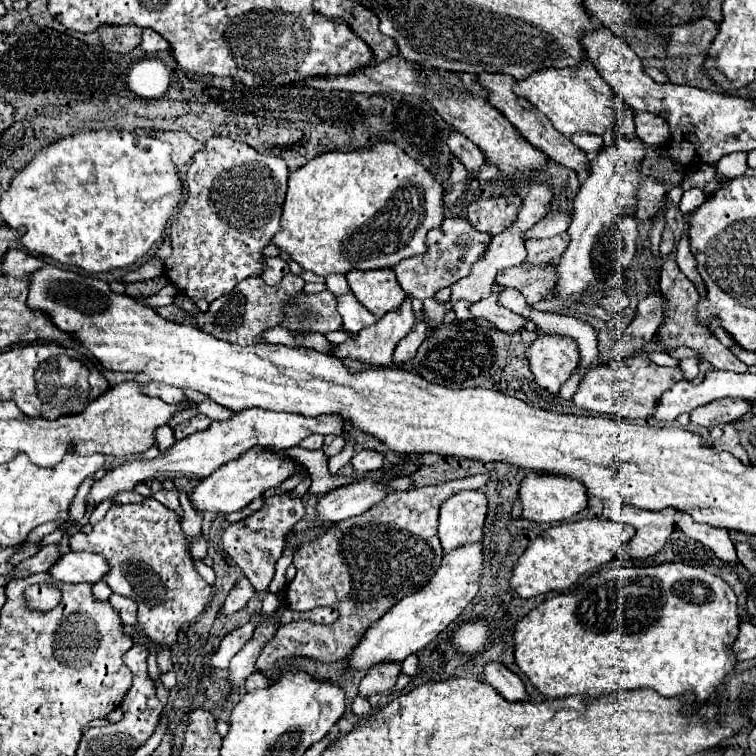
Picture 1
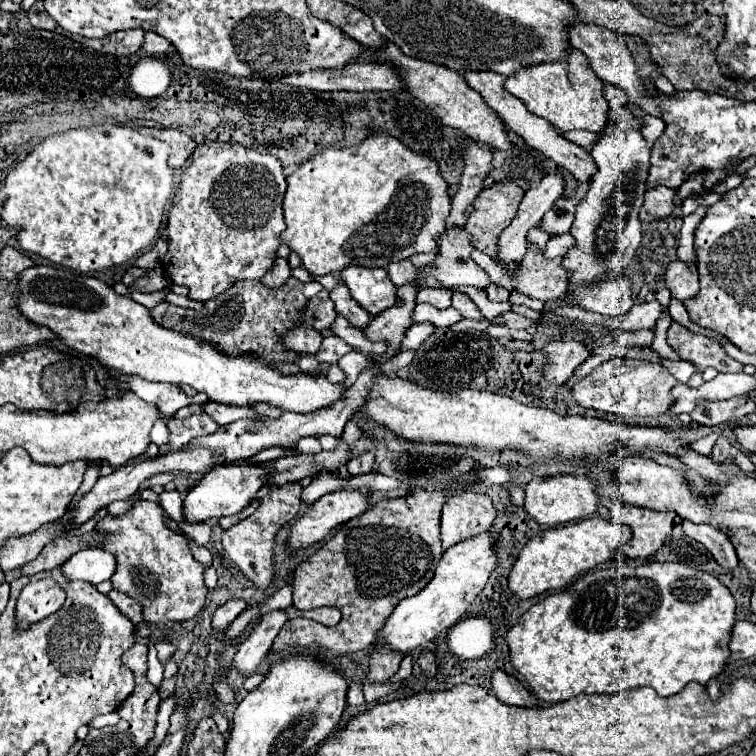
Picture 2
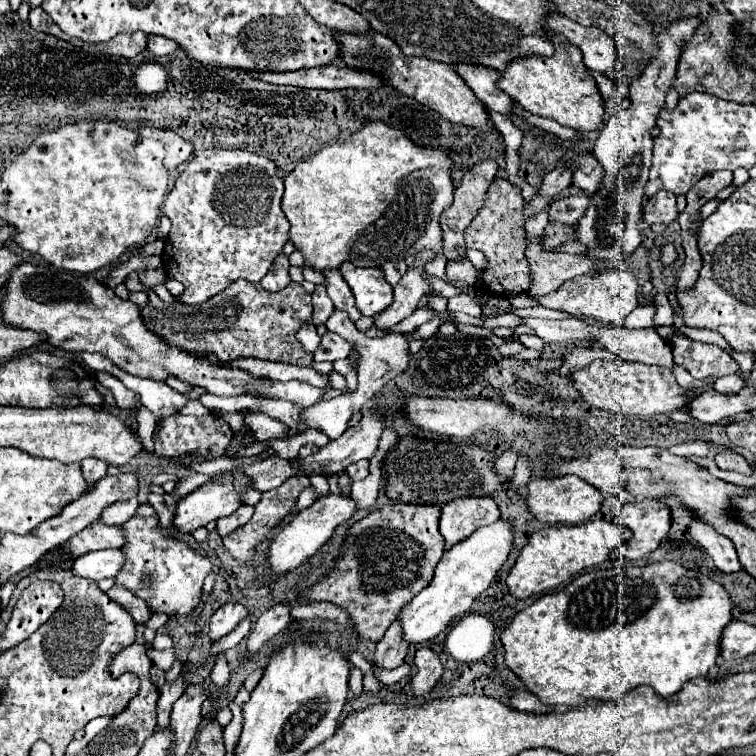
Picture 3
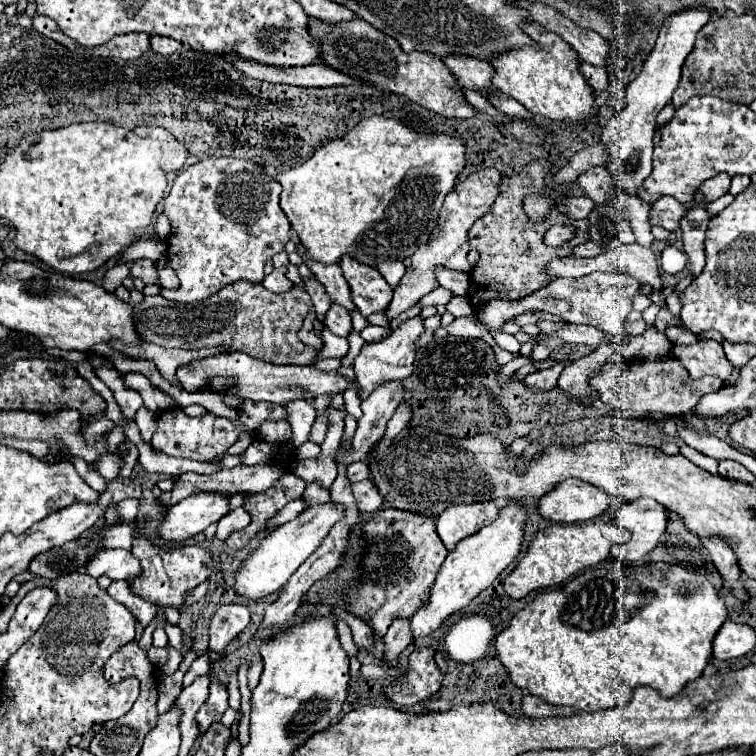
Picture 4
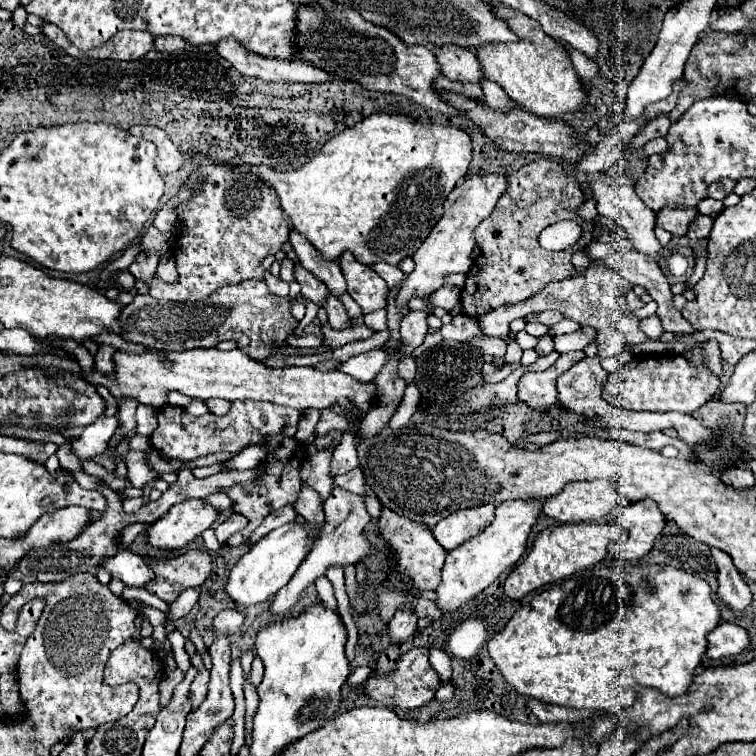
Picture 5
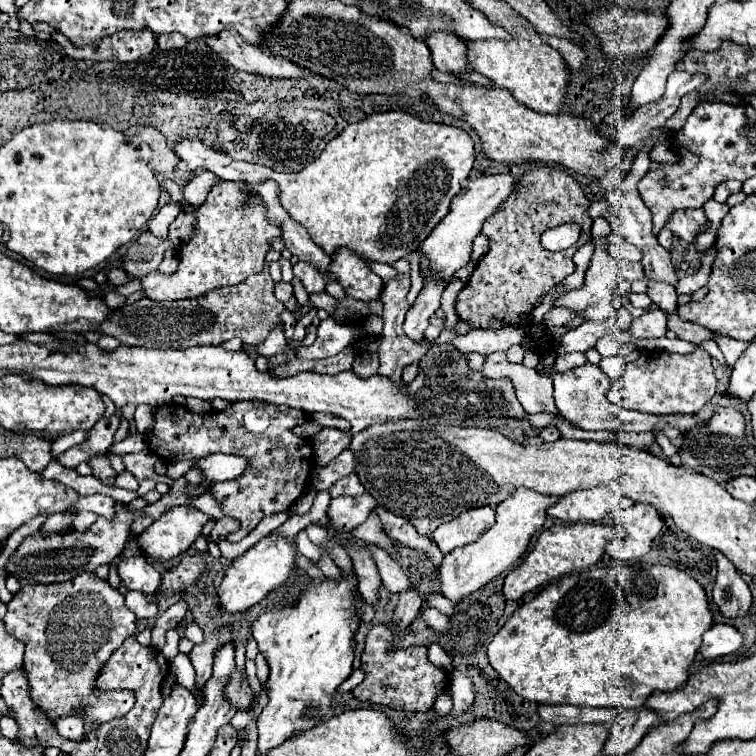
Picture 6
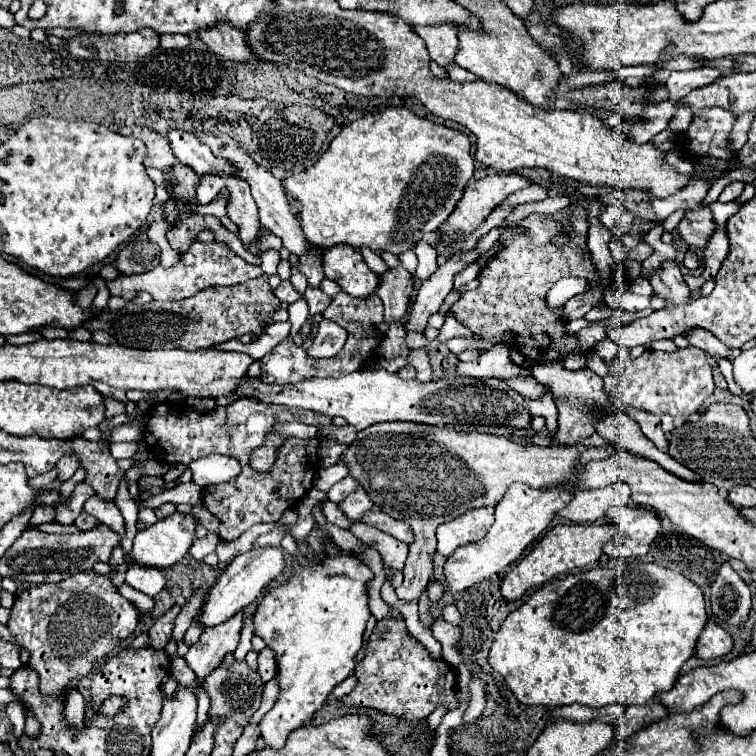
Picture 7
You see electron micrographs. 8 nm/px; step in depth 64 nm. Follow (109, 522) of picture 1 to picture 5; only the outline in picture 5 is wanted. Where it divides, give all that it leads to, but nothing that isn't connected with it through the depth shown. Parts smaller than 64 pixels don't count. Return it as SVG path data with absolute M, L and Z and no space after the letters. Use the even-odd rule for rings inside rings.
M202 548L186 550L166 560L150 556L144 560L154 572L154 580L144 584L144 588L168 604L176 602L182 590L204 584L212 574L212 554Z

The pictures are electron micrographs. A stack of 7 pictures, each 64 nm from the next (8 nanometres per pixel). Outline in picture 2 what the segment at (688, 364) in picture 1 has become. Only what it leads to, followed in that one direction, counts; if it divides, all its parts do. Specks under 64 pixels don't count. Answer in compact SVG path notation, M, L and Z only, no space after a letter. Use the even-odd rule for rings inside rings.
M662 358L662 364L666 368L670 368L670 372L680 380L680 382L688 382L688 378L696 372L696 364L694 362L688 362L688 360L678 360L678 362L672 362L672 360L666 360Z

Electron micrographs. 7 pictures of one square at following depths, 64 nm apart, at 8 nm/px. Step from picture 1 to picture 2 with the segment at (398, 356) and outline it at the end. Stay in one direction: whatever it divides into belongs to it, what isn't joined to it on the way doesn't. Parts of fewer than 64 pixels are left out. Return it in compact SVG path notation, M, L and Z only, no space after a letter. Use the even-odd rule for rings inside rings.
M420 322L420 324L414 324L412 328L408 328L402 344L400 344L400 350L418 350L418 346L434 332L434 324L430 322Z

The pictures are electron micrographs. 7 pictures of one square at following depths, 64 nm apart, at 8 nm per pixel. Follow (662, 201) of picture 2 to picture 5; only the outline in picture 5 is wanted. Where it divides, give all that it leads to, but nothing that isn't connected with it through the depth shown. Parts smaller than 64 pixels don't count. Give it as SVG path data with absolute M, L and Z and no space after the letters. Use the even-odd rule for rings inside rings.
M666 204L664 208L660 208L656 212L656 226L664 228L664 230L676 234L676 236L686 236L690 216L694 218L696 214L698 214L696 208L684 208L684 206Z

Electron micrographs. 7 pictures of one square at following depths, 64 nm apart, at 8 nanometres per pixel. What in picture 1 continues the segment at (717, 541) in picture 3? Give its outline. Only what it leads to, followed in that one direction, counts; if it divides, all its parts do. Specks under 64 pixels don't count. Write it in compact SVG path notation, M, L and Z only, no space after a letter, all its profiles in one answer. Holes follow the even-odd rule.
M680 512L676 520L678 520L678 528L686 536L708 546L720 560L736 562L736 548L734 548L728 532L724 528L716 528L716 526L710 526L710 524L698 524L686 512Z

